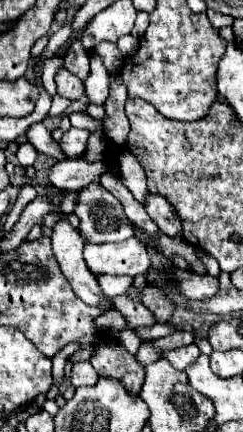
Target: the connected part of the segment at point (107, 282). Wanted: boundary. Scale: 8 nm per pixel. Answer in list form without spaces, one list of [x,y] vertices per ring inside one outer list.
[[[103,274],[103,276],[97,276],[97,282],[99,282],[103,294],[109,296],[109,298],[113,298],[117,294],[127,292],[127,288],[131,286],[133,278],[127,278],[127,276],[107,276],[107,274]]]

